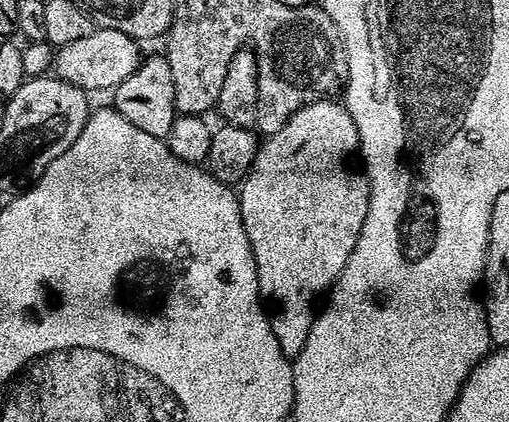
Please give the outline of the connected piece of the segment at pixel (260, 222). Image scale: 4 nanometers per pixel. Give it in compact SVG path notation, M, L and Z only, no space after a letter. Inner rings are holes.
M339 100L314 102L305 108L301 108L276 134L270 135L258 147L255 158L251 162L251 167L237 190L239 207L241 208L241 224L245 224L245 236L249 236L249 248L253 252L253 260L257 268L259 296L269 311L273 336L277 340L277 344L281 344L281 348L288 356L297 355L301 352L301 348L305 348L305 336L309 336L311 325L317 313L317 307L320 305L325 292L330 290L332 284L335 283L335 278L341 272L341 268L345 268L345 264L349 260L349 252L353 252L355 241L359 239L361 224L365 224L365 216L369 212L371 187L367 185L366 177L358 169L356 169L357 171L350 170L343 163L351 153L353 155L356 153L359 141L357 126L353 124L353 116L347 111L346 105L342 101L335 101Z

